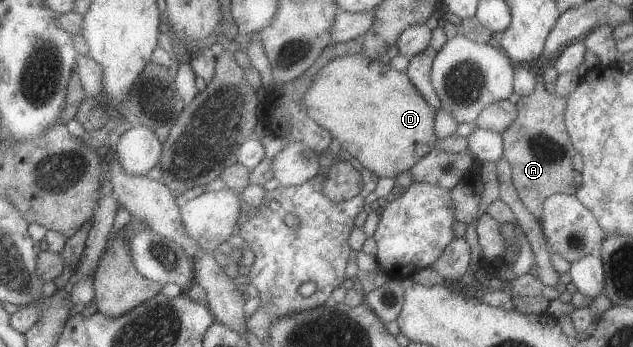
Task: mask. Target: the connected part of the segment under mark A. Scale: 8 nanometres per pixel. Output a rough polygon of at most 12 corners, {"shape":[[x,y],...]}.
{"shape":[[582,71],[538,79],[502,135],[523,206],[574,195],[565,102]]}

